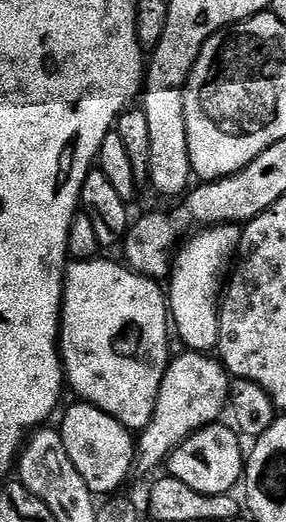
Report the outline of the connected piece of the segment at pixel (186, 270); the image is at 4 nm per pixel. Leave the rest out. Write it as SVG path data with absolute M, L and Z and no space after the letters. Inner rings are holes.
M219 223L216 227L207 227L191 234L177 248L168 280L168 310L173 330L177 338L178 335L182 338L183 348L203 353L217 348L218 309L224 294L221 275L225 276L235 262L241 240L242 227L239 224Z

